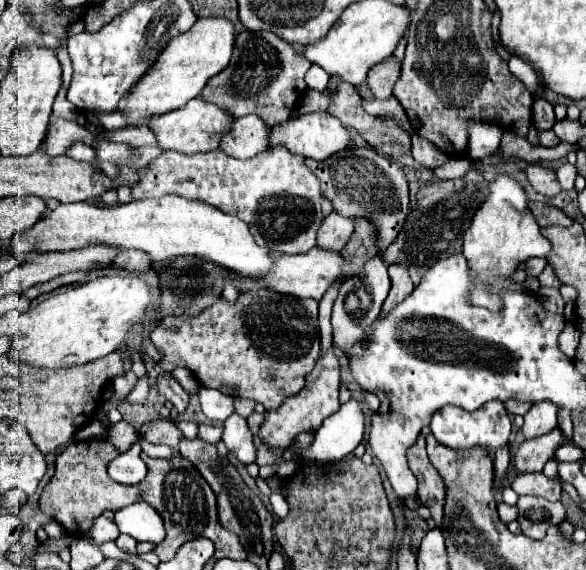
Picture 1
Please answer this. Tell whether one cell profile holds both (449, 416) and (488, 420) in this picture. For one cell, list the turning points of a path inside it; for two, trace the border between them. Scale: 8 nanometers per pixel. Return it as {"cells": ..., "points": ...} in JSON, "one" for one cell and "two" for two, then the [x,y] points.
{"cells":"one","points":[[465,423]]}

